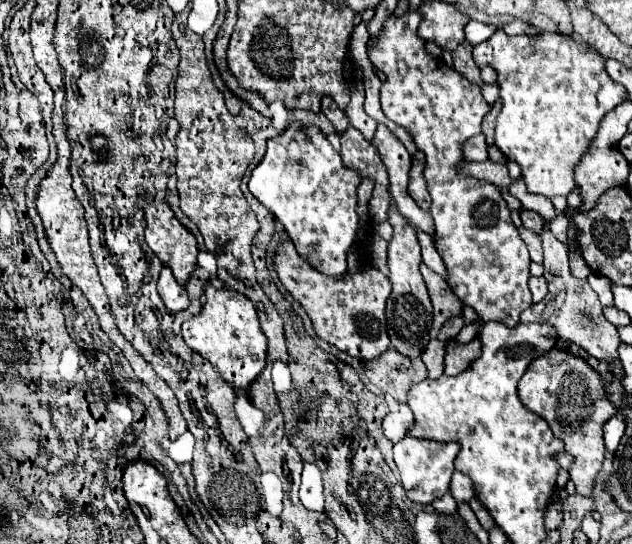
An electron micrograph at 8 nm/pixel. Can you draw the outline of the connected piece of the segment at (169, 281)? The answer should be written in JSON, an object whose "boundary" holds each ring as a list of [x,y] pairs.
{"boundary":[[[164,266],[162,272],[160,272],[160,278],[158,278],[158,294],[164,300],[166,308],[172,310],[172,312],[186,310],[188,304],[190,304],[188,294],[186,294],[186,288],[182,284],[178,284],[178,280],[174,278],[174,274],[172,274],[172,270],[168,266]]]}

